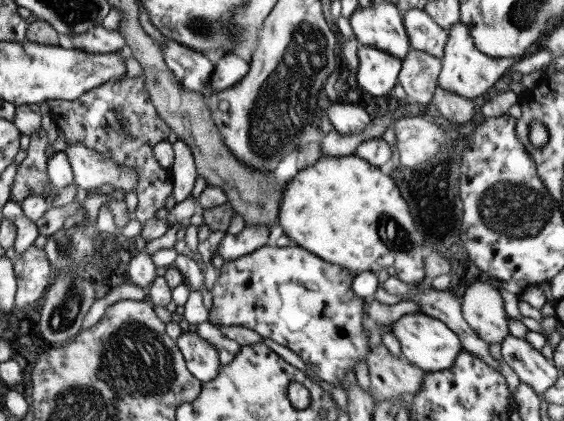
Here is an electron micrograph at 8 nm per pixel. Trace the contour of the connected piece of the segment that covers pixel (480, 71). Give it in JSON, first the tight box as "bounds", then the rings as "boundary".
{"bounds":[437,22,520,99],"boundary":[[[459,22],[447,30],[447,39],[443,49],[441,68],[437,75],[437,85],[444,91],[474,99],[486,96],[486,89],[497,85],[508,72],[509,67],[520,61],[519,58],[488,58],[474,48],[470,34]]]}

